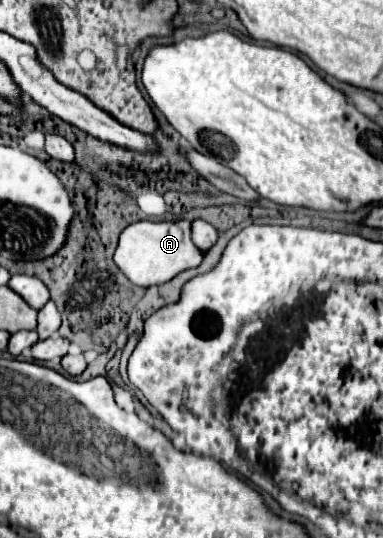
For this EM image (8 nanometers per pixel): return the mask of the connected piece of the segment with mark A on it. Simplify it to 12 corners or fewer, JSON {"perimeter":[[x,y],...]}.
{"perimeter":[[192,221],[124,229],[116,265],[140,287],[202,263]]}

